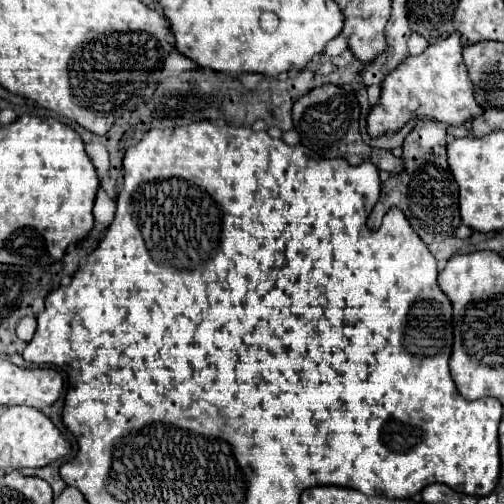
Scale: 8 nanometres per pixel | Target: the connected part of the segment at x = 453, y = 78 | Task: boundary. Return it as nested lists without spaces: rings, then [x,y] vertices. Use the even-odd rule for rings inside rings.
[[[451,34],[425,52],[409,56],[397,70],[389,72],[381,84],[381,98],[367,116],[367,132],[371,138],[379,138],[387,132],[401,130],[411,118],[431,118],[443,124],[459,126],[483,114],[473,98],[473,86],[469,82],[463,64],[463,44],[459,34]]]

